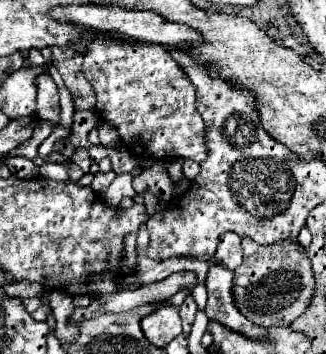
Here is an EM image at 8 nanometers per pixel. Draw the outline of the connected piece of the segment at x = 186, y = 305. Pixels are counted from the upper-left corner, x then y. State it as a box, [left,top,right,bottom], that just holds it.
[179,296,197,336]

